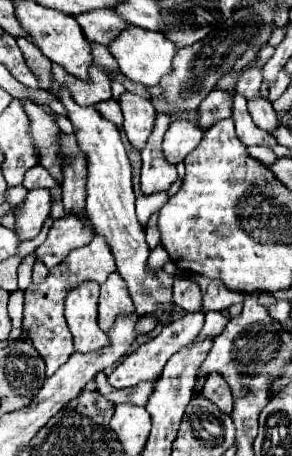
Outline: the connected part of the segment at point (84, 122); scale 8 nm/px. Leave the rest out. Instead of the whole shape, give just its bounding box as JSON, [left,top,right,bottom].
[59,89,173,323]

